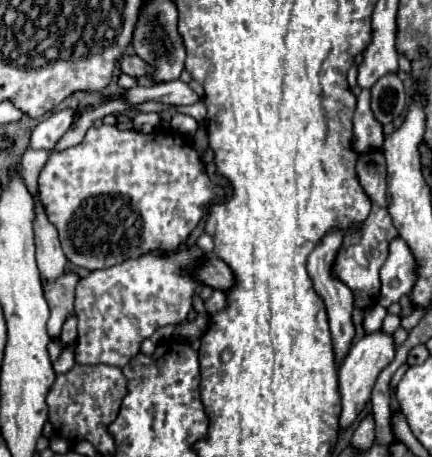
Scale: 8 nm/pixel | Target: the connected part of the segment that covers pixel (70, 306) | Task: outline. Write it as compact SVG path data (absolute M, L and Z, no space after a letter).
M64 272L60 278L44 282L44 296L50 306L50 320L48 320L50 338L58 338L66 318L74 314L74 290L78 280L80 276L76 272Z

